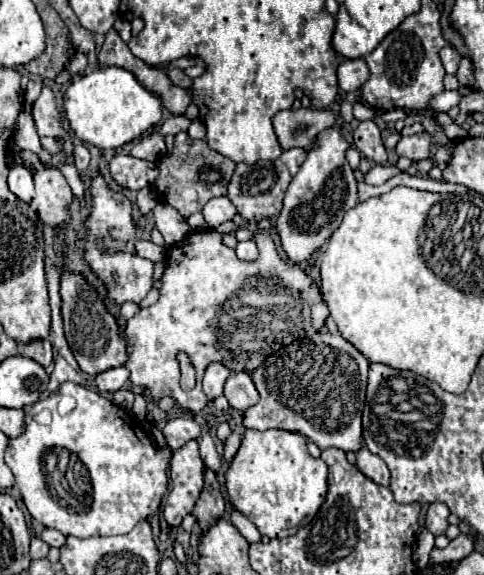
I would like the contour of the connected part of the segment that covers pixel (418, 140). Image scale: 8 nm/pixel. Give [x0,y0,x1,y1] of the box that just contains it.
[397,132,431,160]

